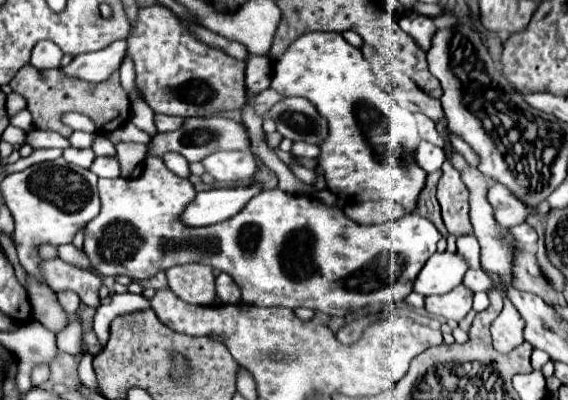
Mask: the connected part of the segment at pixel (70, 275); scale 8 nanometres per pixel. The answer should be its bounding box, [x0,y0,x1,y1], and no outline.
[41,259,101,307]

